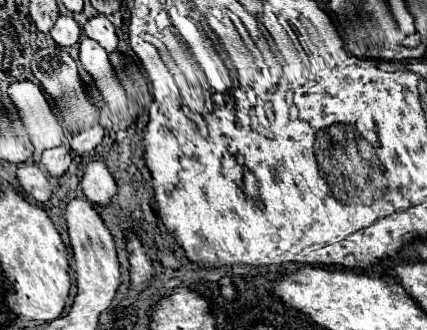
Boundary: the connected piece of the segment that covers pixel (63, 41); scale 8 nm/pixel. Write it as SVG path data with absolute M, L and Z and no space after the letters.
M60 16L60 18L56 20L56 24L54 24L54 28L50 30L50 36L52 36L52 40L54 40L58 46L68 48L68 46L72 46L72 44L78 42L78 38L80 38L80 28L78 28L78 24L74 22L72 16Z

